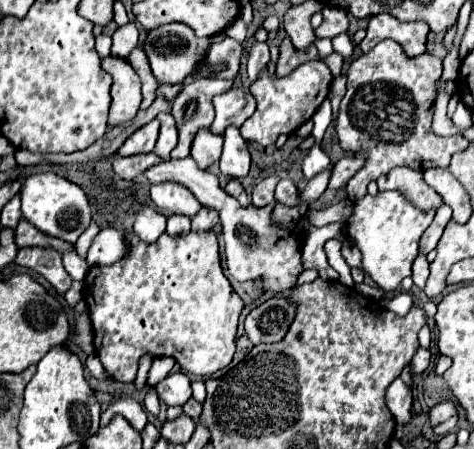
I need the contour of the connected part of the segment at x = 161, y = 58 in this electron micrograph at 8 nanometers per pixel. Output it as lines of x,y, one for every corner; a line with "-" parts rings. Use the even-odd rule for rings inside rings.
174,22
174,24
162,24
154,30
148,30
142,50
146,52
154,78
162,84
176,84
176,82
186,80
196,70
196,64
198,64
198,60
204,58
208,46
210,46
208,38
196,38
196,34
190,30
190,26
182,26
182,24

